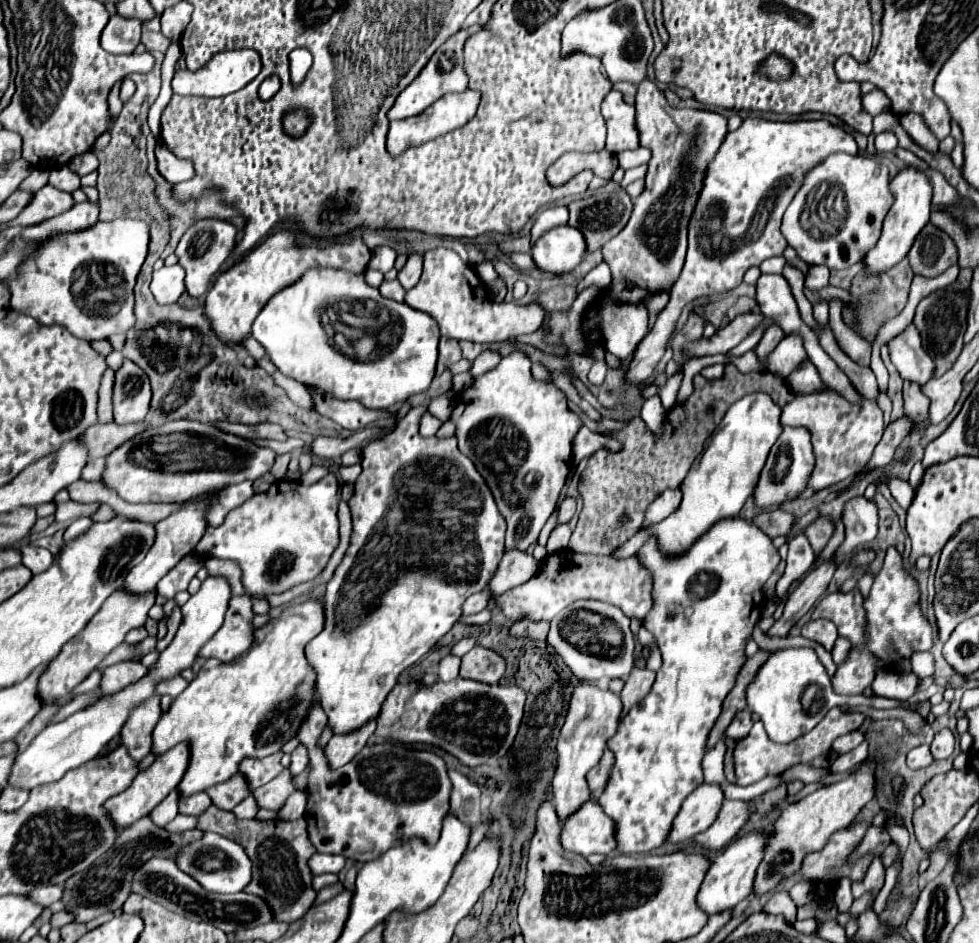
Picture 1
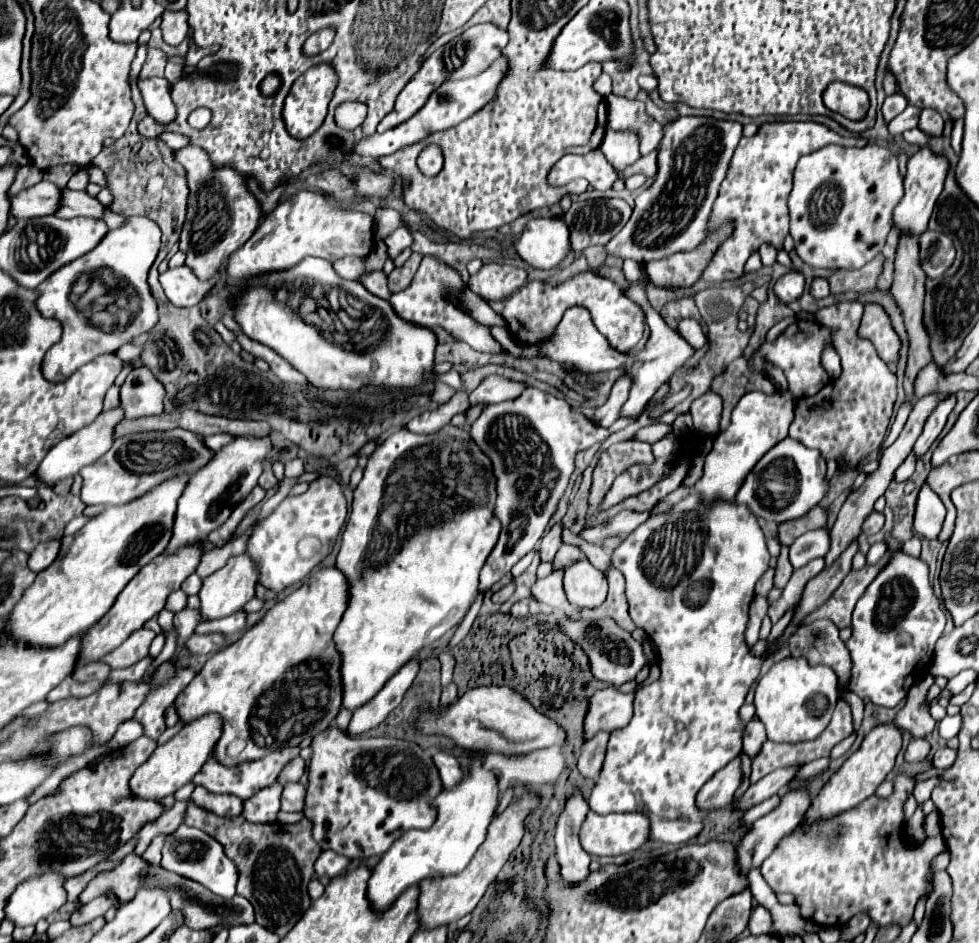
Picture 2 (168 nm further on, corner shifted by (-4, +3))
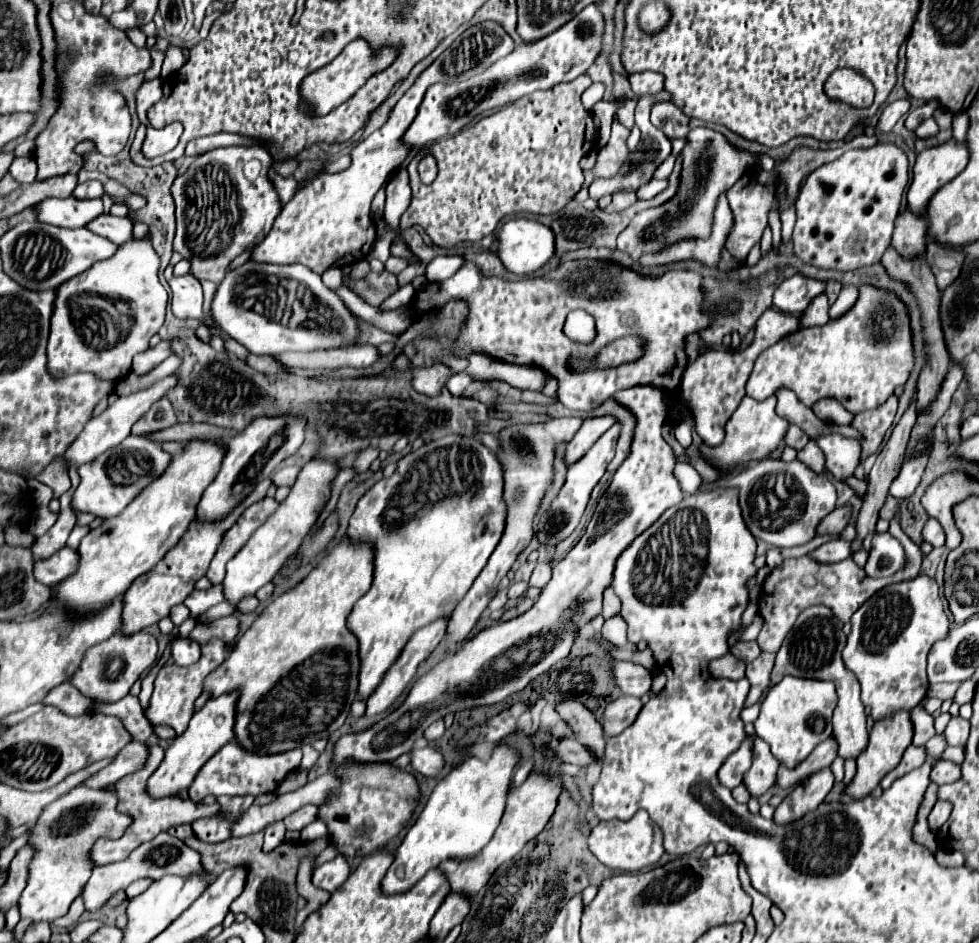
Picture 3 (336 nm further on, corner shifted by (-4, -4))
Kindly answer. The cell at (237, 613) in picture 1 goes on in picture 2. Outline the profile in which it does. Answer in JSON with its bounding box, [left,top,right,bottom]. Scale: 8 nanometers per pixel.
[186,634,224,654]

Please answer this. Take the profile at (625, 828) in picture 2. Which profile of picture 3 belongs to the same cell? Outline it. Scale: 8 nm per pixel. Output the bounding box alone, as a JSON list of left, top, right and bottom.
[588,811,662,871]

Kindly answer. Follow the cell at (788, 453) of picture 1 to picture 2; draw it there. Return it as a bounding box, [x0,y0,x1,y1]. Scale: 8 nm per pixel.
[736,438,828,524]

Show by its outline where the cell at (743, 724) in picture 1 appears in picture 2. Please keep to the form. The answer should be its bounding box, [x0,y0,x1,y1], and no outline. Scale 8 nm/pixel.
[744,720,766,758]

